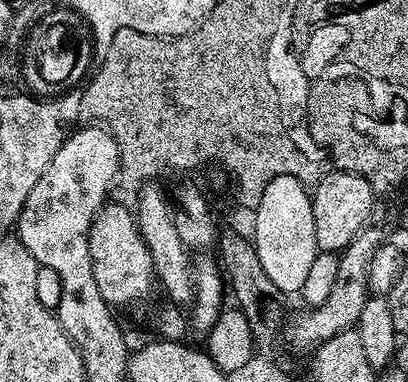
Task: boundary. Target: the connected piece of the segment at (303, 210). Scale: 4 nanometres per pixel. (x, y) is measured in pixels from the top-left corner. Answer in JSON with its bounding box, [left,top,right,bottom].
[255,175,319,293]

